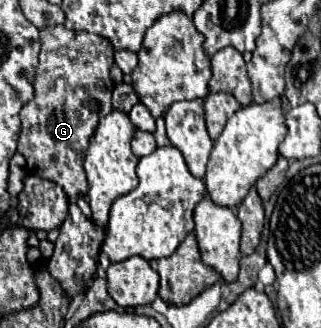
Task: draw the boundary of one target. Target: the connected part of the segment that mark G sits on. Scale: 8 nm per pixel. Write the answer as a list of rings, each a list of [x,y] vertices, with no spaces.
[[[64,25],[40,29],[40,65],[34,77],[34,99],[20,111],[22,131],[18,153],[26,159],[30,175],[44,177],[60,185],[70,201],[88,193],[84,173],[84,151],[96,125],[112,111],[110,67],[114,63],[114,47],[108,39],[88,33],[70,31]]]

